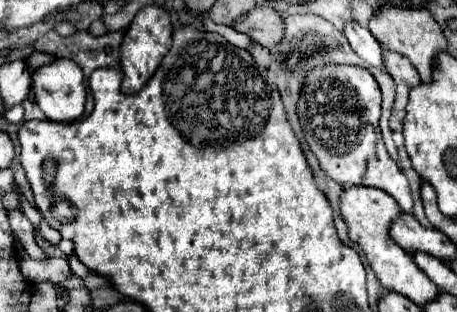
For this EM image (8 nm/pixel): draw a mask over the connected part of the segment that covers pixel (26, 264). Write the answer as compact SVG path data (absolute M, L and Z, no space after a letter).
M23 253L21 257L21 271L25 275L25 279L29 279L29 283L37 285L41 281L49 281L53 285L59 285L61 281L71 277L69 271L69 263L63 257L47 257L47 259L31 259L27 253Z

